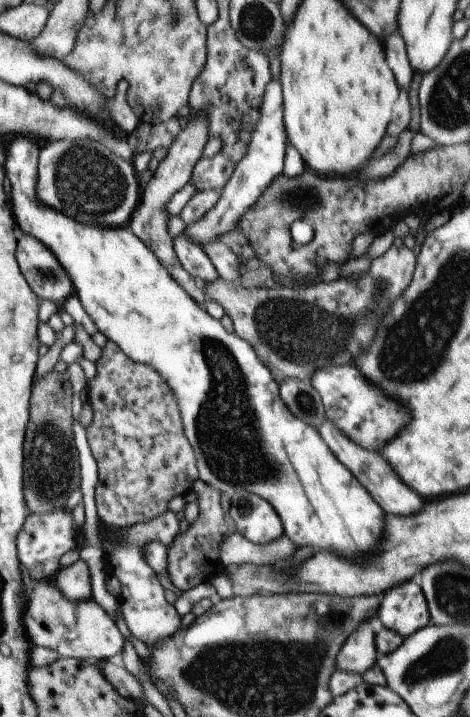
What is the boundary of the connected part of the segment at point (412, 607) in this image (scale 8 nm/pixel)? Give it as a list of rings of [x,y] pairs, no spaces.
[[[417,579],[390,588],[377,610],[384,628],[403,639],[431,623],[428,604]]]

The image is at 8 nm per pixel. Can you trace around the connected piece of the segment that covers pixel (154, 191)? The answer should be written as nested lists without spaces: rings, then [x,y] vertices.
[[[203,112],[189,125],[187,125],[175,143],[168,149],[166,157],[159,162],[158,168],[153,172],[153,177],[142,188],[141,197],[135,205],[132,216],[128,222],[130,230],[156,255],[160,264],[170,273],[170,276],[199,304],[203,305],[208,299],[203,290],[196,286],[194,278],[180,264],[177,259],[173,238],[168,232],[168,200],[180,192],[191,180],[194,165],[201,159],[204,146],[209,139],[207,120]]]

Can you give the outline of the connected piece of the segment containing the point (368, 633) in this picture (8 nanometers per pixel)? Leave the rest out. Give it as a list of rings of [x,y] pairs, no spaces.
[[[364,620],[346,640],[338,652],[335,670],[362,675],[374,666],[380,654],[376,650],[375,633],[372,632],[370,621]]]

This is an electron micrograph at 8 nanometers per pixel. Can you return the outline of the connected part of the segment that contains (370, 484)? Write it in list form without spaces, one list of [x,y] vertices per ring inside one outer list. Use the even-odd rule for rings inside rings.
[[[324,416],[324,420],[320,422],[317,431],[322,440],[326,442],[328,448],[330,448],[330,452],[336,454],[336,459],[340,460],[342,465],[346,466],[346,468],[360,480],[360,484],[370,492],[370,496],[374,498],[374,502],[376,502],[386,514],[388,514],[388,512],[394,512],[394,514],[416,514],[416,510],[422,508],[420,496],[418,496],[412,488],[408,488],[406,484],[402,484],[402,480],[398,480],[398,474],[394,472],[394,468],[390,468],[390,464],[384,460],[384,456],[380,456],[380,454],[376,454],[376,452],[364,450],[362,446],[350,440],[348,436],[344,436],[344,434],[334,426],[334,422],[326,416]]]

